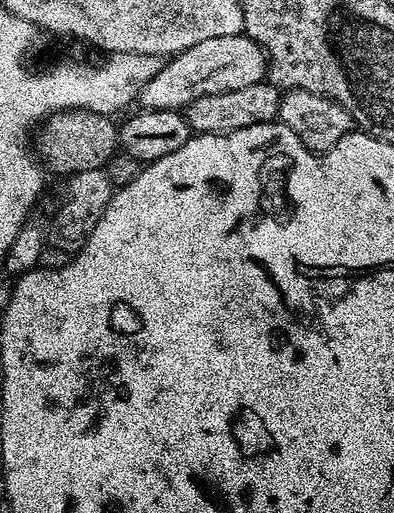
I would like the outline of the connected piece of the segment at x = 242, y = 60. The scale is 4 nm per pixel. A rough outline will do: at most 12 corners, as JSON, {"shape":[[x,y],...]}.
{"shape":[[250,36],[205,38],[140,90],[147,110],[262,84],[266,51]]}

